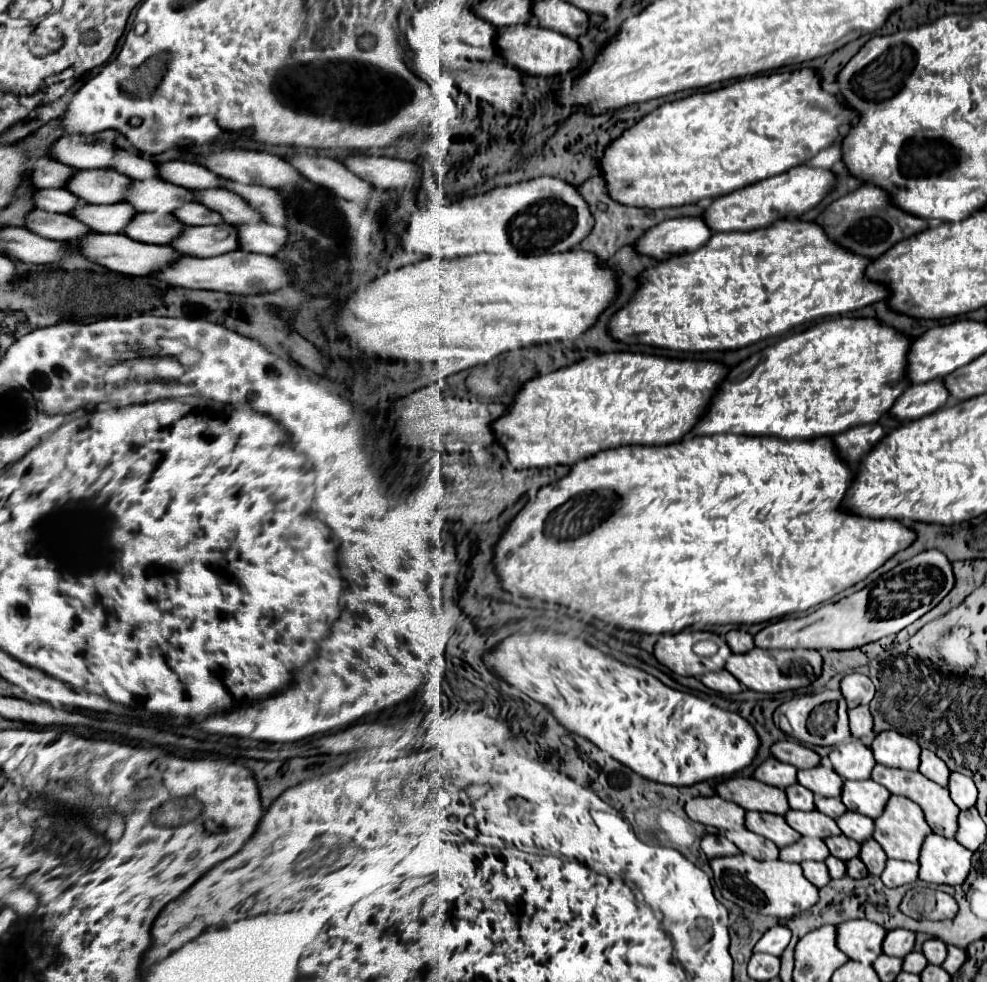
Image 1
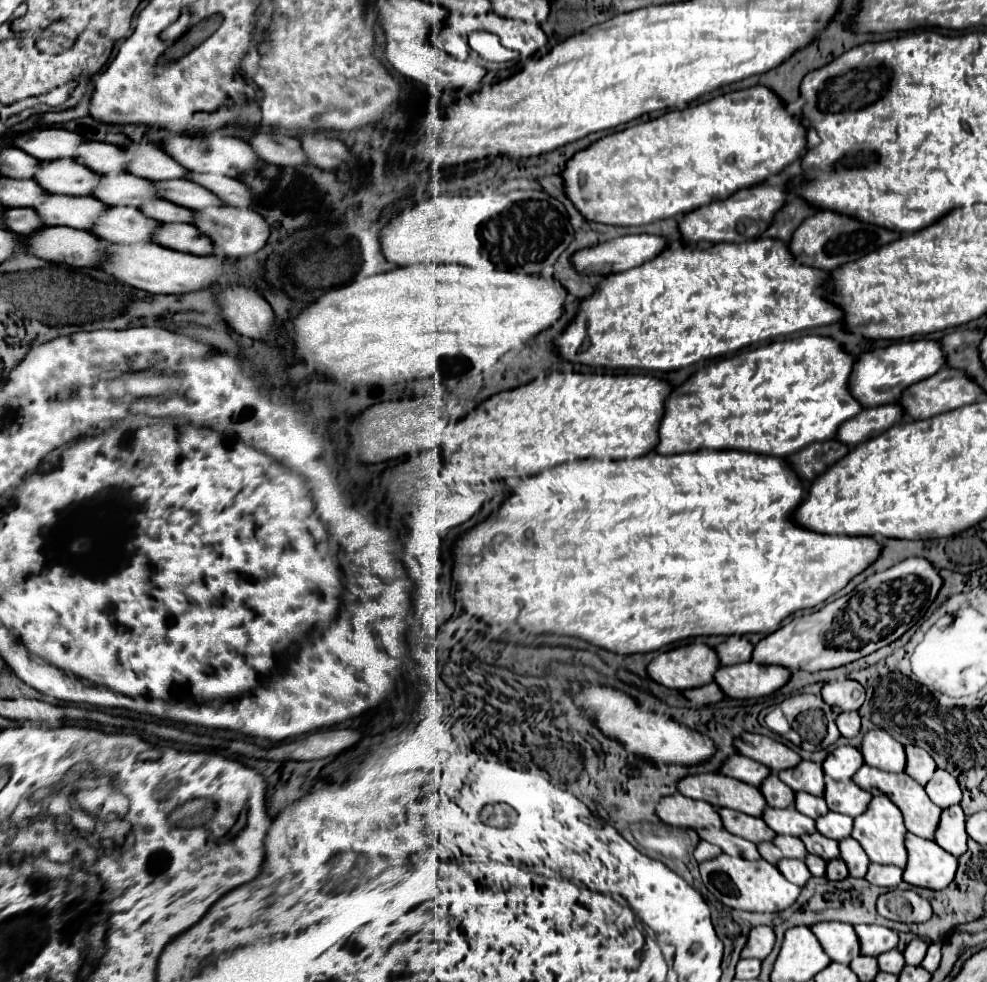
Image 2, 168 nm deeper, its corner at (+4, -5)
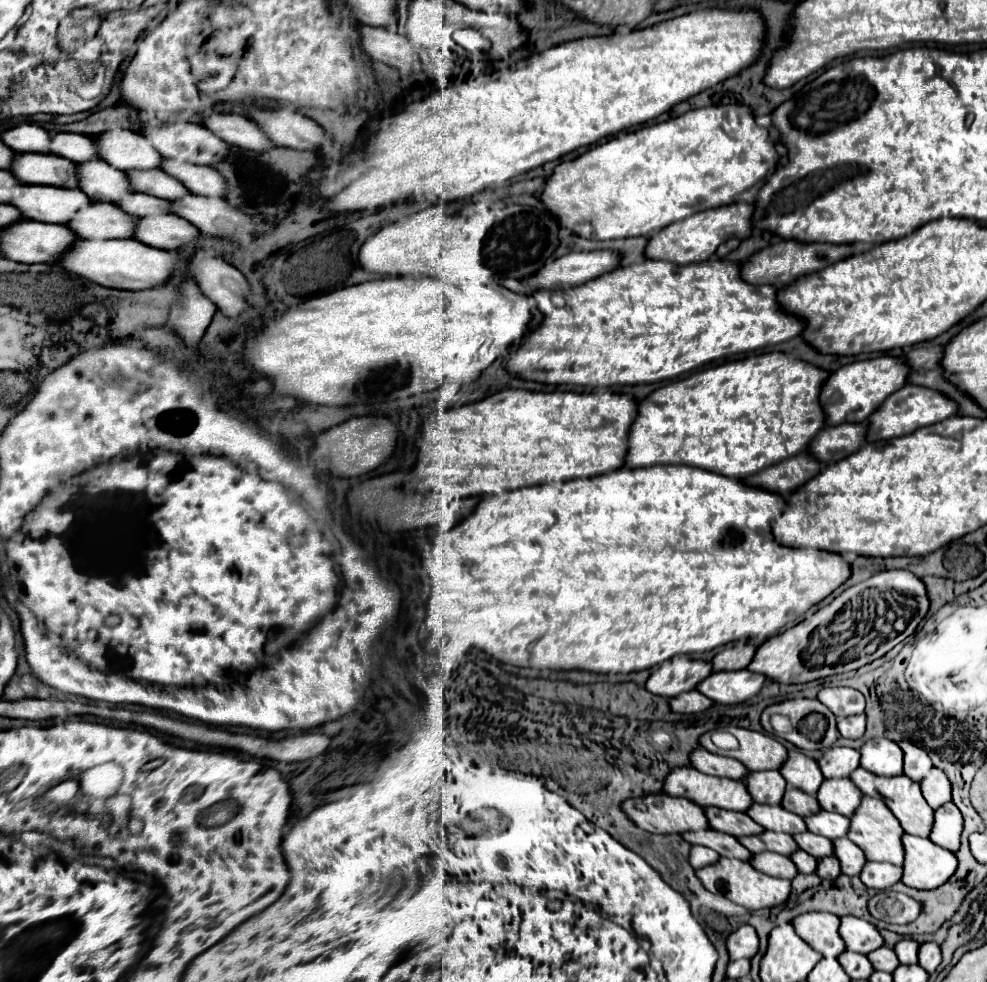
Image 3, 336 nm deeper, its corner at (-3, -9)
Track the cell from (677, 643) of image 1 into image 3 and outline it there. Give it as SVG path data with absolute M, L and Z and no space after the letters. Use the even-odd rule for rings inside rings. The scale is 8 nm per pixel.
M676 656L650 674L650 678L646 680L646 690L664 698L672 698L682 692L694 690L696 684L708 674L712 674L712 666L708 662Z

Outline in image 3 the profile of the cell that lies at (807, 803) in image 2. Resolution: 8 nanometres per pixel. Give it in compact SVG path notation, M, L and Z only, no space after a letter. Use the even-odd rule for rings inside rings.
M788 788L784 792L784 798L782 798L780 806L786 808L788 812L798 814L798 816L810 816L816 810L820 810L820 806L816 804L814 796L808 796L806 792L800 792L800 790L794 790L794 788Z

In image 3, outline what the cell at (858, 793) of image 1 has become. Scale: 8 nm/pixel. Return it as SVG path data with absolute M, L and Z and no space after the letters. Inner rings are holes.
M824 780L816 792L816 800L822 810L838 812L842 816L852 816L860 804L862 792L848 780Z

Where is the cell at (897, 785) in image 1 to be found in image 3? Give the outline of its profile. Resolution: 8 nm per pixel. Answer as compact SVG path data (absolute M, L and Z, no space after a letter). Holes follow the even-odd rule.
M856 768L850 776L848 776L862 794L866 796L874 796L874 792L882 798L882 802L890 808L890 812L898 818L898 822L902 824L904 832L908 834L914 834L914 836L922 836L926 838L930 834L930 828L932 828L932 808L926 804L924 796L920 796L920 788L918 788L918 782L914 780L908 780L908 776L900 774L900 776L892 776L892 778L884 778L884 776L876 776L864 768Z

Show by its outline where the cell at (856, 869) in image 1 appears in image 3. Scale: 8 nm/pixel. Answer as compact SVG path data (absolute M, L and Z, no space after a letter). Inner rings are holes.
M826 856L822 860L818 860L818 868L816 868L816 874L820 878L836 878L840 876L840 864L838 864L838 858L836 856Z

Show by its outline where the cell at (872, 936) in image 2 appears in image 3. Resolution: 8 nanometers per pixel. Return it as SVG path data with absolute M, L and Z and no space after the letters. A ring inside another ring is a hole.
M842 916L838 934L844 940L846 950L860 952L860 954L868 954L884 944L878 930L870 922L856 916Z

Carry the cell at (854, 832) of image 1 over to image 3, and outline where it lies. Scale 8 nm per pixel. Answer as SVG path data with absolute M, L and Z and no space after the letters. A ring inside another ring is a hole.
M820 810L820 812L812 814L812 816L806 816L804 822L808 826L808 832L826 836L830 840L846 836L846 832L850 828L848 818L844 818L844 816L836 814L836 812L824 812L824 810Z

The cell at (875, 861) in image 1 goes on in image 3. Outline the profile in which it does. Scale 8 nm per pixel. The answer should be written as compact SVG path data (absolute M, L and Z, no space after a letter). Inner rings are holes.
M838 838L832 844L834 844L834 856L840 860L842 874L858 876L860 868L864 868L864 864L866 864L864 852L848 838Z

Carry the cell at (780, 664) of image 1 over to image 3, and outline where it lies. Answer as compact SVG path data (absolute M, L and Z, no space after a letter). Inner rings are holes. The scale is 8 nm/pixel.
M748 670L712 672L696 686L696 690L718 704L742 704L760 692L762 682L764 676Z

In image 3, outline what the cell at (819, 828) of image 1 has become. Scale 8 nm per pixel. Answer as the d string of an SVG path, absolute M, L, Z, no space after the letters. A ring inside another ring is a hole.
M752 804L746 814L756 822L762 824L766 830L776 830L776 832L786 832L786 834L796 834L804 832L806 824L800 816L784 810L782 806L768 806L768 804Z

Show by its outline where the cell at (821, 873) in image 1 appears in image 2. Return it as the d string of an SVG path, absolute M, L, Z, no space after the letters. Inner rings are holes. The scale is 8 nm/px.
M781 860L779 864L777 864L777 868L781 868L781 874L789 880L789 882L793 882L793 884L797 884L797 886L805 886L807 882L809 882L809 878L811 878L811 872L809 872L809 868L805 866L805 862L803 860Z

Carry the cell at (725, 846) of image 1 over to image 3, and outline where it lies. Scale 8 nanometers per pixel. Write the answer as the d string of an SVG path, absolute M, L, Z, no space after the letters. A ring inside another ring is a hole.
M692 846L692 850L690 850L690 866L694 868L694 870L698 870L698 868L704 868L704 866L708 866L708 864L716 864L716 860L718 860L720 856L718 856L718 852L714 852L714 850L710 850L710 848L706 848L706 846Z

